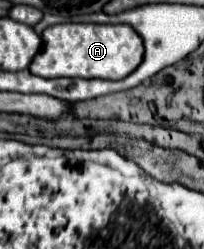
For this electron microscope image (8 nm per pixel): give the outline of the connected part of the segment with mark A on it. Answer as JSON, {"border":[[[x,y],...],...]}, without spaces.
{"border":[[[65,23],[43,31],[43,45],[29,69],[39,77],[87,77],[123,79],[135,71],[143,59],[143,39],[129,25]]]}

